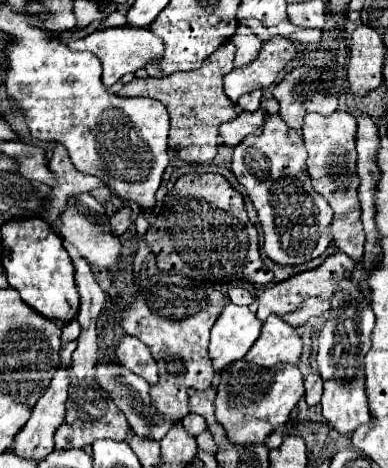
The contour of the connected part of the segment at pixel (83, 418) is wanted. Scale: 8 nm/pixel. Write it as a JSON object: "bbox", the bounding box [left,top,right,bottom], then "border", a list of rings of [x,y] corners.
{"bbox":[54,381,130,449],"border":[[[78,381],[70,385],[68,405],[66,405],[66,419],[58,427],[54,441],[58,449],[86,449],[96,439],[116,439],[124,441],[130,431],[130,425],[124,413],[114,405],[108,391],[104,391],[96,381]]]}

